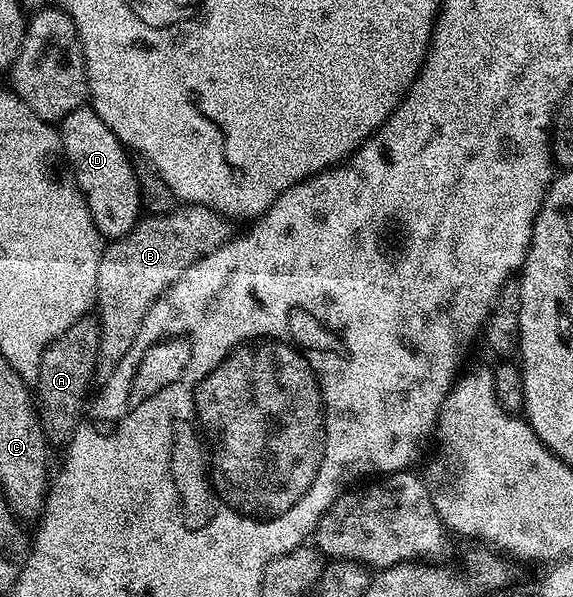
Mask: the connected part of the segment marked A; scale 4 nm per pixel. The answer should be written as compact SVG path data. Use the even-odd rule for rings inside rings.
M86 315L71 323L71 327L67 327L67 331L63 331L63 335L59 335L59 339L55 339L47 347L47 351L43 351L35 397L39 402L41 427L45 430L46 438L54 442L68 442L86 416L87 402L91 397L89 384L94 384L97 372L100 338L101 326L98 318Z

